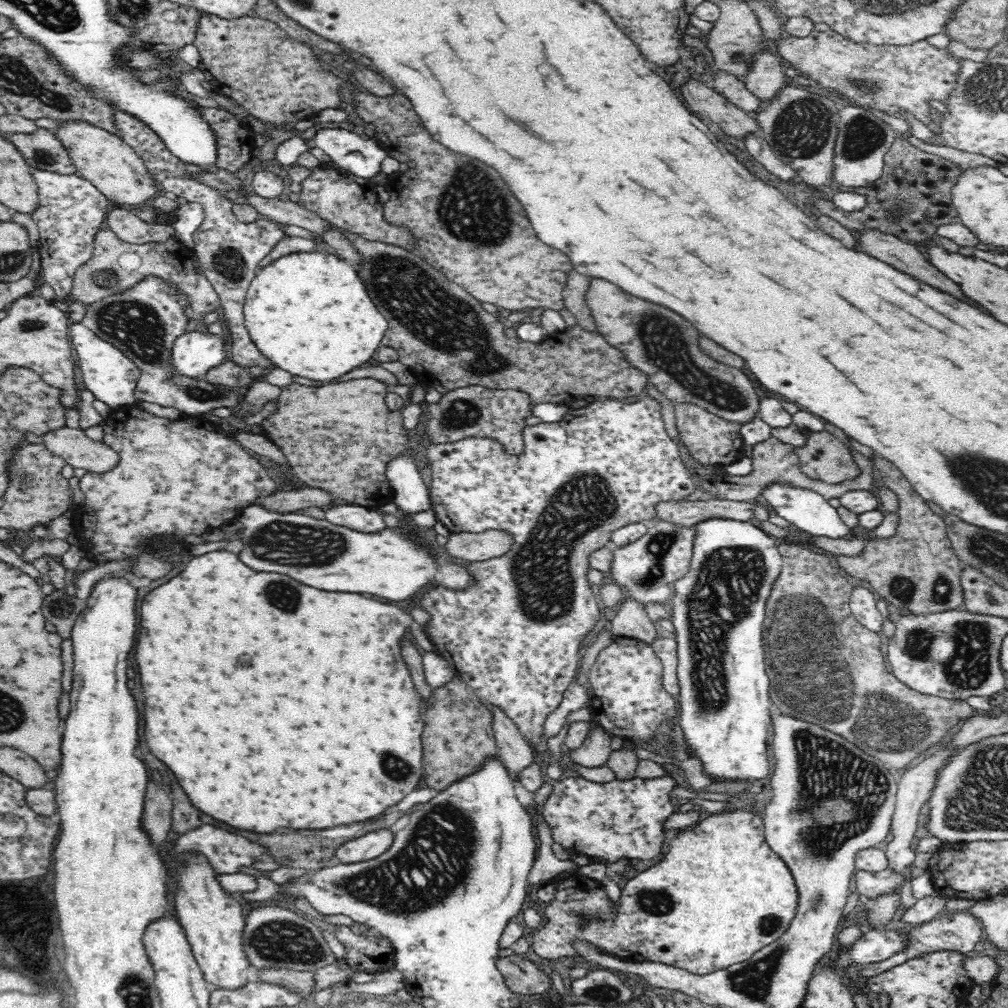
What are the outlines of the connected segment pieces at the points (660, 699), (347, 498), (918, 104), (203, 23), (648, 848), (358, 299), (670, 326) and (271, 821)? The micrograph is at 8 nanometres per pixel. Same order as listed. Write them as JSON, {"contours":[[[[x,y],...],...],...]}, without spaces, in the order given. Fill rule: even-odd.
{"contours":[[[[616,638],[608,648],[600,652],[592,670],[590,682],[594,688],[592,714],[600,728],[610,736],[652,740],[662,722],[670,722],[678,716],[680,704],[674,694],[664,686],[664,664],[656,656],[654,648],[646,642],[632,638]]],[[[374,378],[350,380],[316,388],[304,384],[290,384],[282,388],[282,394],[278,398],[278,414],[264,420],[262,426],[266,428],[266,434],[274,440],[274,444],[282,448],[282,454],[286,456],[286,462],[290,464],[292,472],[300,480],[304,480],[308,488],[326,492],[332,500],[338,500],[338,504],[354,504],[382,510],[390,504],[392,498],[392,490],[384,476],[384,466],[386,462],[402,454],[408,446],[402,436],[404,412],[390,410],[386,406],[386,394],[388,386]]],[[[832,28],[826,32],[812,30],[808,36],[784,36],[776,46],[782,58],[786,58],[802,76],[820,82],[820,86],[834,88],[864,108],[882,110],[884,114],[902,120],[906,120],[904,114],[910,114],[928,128],[936,124],[930,100],[948,104],[966,62],[952,56],[948,48],[930,46],[928,42],[912,46],[858,42]]],[[[206,14],[200,20],[200,32],[196,36],[194,46],[202,54],[200,64],[204,72],[218,86],[232,92],[232,98],[242,108],[246,108],[250,116],[254,116],[260,122],[268,122],[276,128],[294,126],[300,120],[310,120],[326,108],[340,110],[338,108],[340,92],[352,92],[358,118],[376,126],[374,140],[386,150],[386,154],[390,154],[392,150],[398,150],[410,156],[412,162],[416,162],[416,168],[406,168],[406,172],[396,172],[388,176],[386,190],[390,192],[390,200],[382,206],[384,206],[384,216],[388,222],[406,224],[410,232],[416,234],[420,256],[430,266],[446,274],[452,282],[460,284],[464,290],[476,296],[478,300],[496,304],[498,308],[506,308],[514,314],[520,314],[522,310],[532,310],[532,308],[546,308],[546,310],[556,310],[556,312],[566,308],[564,292],[566,292],[570,274],[574,274],[576,270],[572,262],[562,252],[548,248],[546,244],[540,242],[540,238],[536,238],[524,214],[524,208],[512,196],[504,180],[492,168],[476,160],[476,176],[474,176],[474,160],[458,152],[452,152],[444,144],[434,140],[428,128],[424,128],[424,122],[416,116],[414,106],[406,96],[392,94],[386,98],[378,98],[378,96],[360,92],[358,86],[352,86],[352,82],[346,82],[340,76],[326,72],[320,64],[322,56],[316,56],[310,50],[310,46],[296,42],[284,30],[280,30],[278,24],[270,20],[262,20],[260,16],[254,16],[254,14],[236,16],[236,18],[222,18],[222,16]]],[[[546,776],[546,782],[552,786],[550,796],[540,804],[540,818],[550,828],[552,842],[562,844],[572,858],[574,856],[588,856],[598,858],[598,862],[604,860],[606,864],[620,862],[622,858],[630,860],[654,860],[662,854],[662,846],[666,842],[666,830],[664,824],[670,816],[674,816],[672,808],[672,786],[676,784],[672,778],[656,778],[656,780],[642,780],[642,778],[628,778],[628,780],[614,780],[610,784],[598,784],[580,778],[566,778],[566,780],[552,780]]],[[[320,250],[292,252],[264,266],[250,284],[244,318],[250,336],[276,366],[330,382],[378,352],[390,326],[370,300],[358,268]]],[[[592,280],[586,296],[598,334],[606,338],[614,348],[622,350],[634,368],[644,370],[650,382],[674,404],[698,404],[708,412],[734,422],[750,424],[760,412],[760,398],[748,376],[700,352],[692,324],[672,310],[658,304],[648,304],[626,292],[608,280]]],[[[216,550],[192,558],[178,576],[152,590],[140,608],[148,630],[138,634],[136,640],[136,662],[146,704],[146,742],[152,754],[176,774],[182,788],[188,792],[190,802],[206,814],[254,832],[274,832],[276,828],[332,828],[376,816],[390,804],[398,804],[418,786],[422,778],[422,698],[414,692],[410,670],[402,656],[402,642],[408,642],[412,618],[398,606],[376,602],[354,592],[324,592],[310,588],[278,572],[252,570],[242,564],[236,554]]]]}

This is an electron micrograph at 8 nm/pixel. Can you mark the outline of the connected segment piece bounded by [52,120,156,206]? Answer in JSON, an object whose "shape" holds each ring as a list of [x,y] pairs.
{"shape":[[[64,120],[58,130],[52,130],[52,136],[66,150],[74,166],[78,168],[78,176],[90,180],[102,194],[106,194],[114,206],[122,204],[142,204],[156,194],[156,180],[150,176],[142,156],[116,132],[108,132],[98,128],[92,122],[84,120]]]}

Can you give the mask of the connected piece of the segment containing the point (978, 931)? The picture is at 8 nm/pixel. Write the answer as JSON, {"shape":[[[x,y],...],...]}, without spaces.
{"shape":[[[960,910],[960,912],[944,912],[942,916],[934,918],[932,922],[928,924],[922,924],[918,930],[912,932],[912,942],[914,942],[914,948],[908,950],[906,954],[898,954],[898,956],[892,956],[884,962],[870,962],[870,964],[864,964],[862,966],[862,974],[864,978],[874,978],[874,976],[882,976],[884,972],[896,968],[896,966],[902,966],[910,960],[920,960],[924,956],[932,956],[932,954],[938,954],[938,952],[960,952],[964,956],[974,956],[976,954],[976,944],[982,940],[984,936],[984,924],[968,910]]]}

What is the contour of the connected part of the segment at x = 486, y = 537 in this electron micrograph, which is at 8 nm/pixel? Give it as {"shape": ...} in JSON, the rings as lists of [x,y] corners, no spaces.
{"shape":[[[488,528],[482,532],[456,532],[446,544],[452,556],[470,562],[486,562],[504,558],[514,548],[516,536],[502,528]]]}

